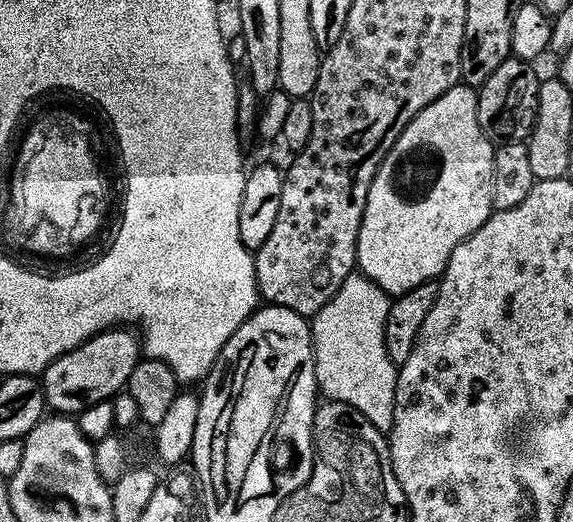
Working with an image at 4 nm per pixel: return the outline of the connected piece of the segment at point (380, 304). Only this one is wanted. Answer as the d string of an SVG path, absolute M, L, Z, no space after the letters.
M354 273L347 277L347 281L343 281L335 297L327 301L327 305L323 305L323 309L311 319L313 364L320 394L359 409L359 413L366 415L380 431L386 433L393 427L394 393L398 372L398 368L387 357L383 341L383 325L390 302L390 296L386 295L383 289L379 289L379 285L372 283L366 275Z

